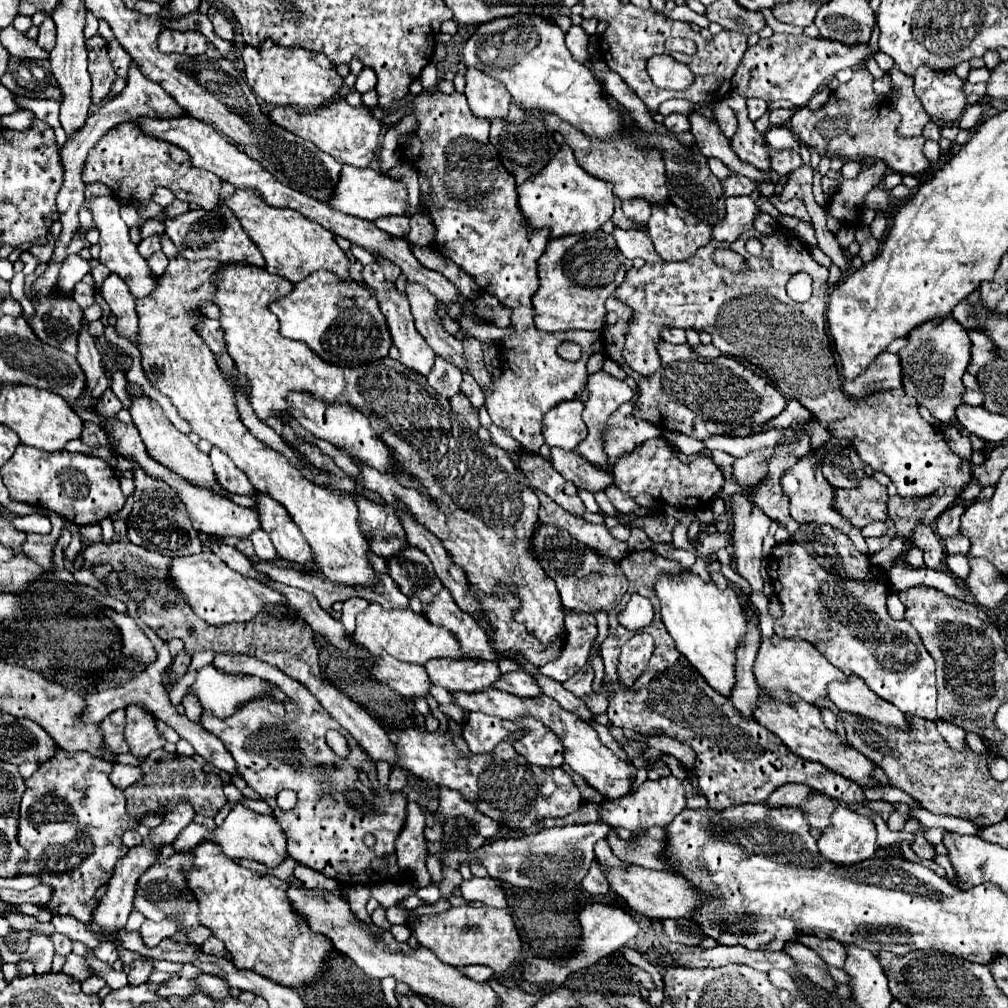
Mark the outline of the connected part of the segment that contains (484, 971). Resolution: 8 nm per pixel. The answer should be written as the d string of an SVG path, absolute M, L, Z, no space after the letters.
M470 965L470 967L466 967L466 975L470 979L474 979L474 981L480 981L480 983L486 983L492 977L492 973L494 971L490 967L486 967L486 965Z

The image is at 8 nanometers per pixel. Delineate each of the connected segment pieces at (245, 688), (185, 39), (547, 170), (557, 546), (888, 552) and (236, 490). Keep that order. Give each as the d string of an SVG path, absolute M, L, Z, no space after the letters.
M206 665L198 671L198 677L192 689L198 693L202 707L210 709L220 719L230 717L242 703L248 703L256 697L272 695L278 701L286 697L282 695L282 691L278 691L274 685L262 679L226 675L212 665Z
M162 29L158 35L158 49L162 53L184 53L184 55L202 55L208 49L208 41L200 31L172 31Z
M562 145L552 161L538 173L518 185L518 203L532 227L550 227L552 237L582 235L600 229L614 213L612 185L586 173L574 159L568 145Z
M542 523L534 533L532 545L534 545L534 555L538 563L542 565L546 575L554 579L560 591L562 605L566 609L574 609L582 613L610 611L620 603L622 595L628 589L628 581L618 561L600 557L596 549L588 549L584 543L572 539L572 535L566 529L558 529L554 525Z
M894 535L888 547L882 547L876 555L870 557L870 563L872 563L872 565L878 565L878 567L882 567L882 569L890 569L890 567L894 565L894 561L896 561L904 551L906 551L906 543L904 543L898 535Z
M212 447L210 453L208 453L210 461L212 461L212 467L214 467L214 473L216 473L216 479L218 483L230 491L232 495L250 495L254 499L254 487L252 483L248 481L248 477L230 461L228 455L224 455L218 447Z

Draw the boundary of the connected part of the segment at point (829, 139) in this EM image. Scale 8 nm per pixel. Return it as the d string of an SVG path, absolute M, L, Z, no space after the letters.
M858 67L852 79L832 91L830 101L824 109L810 111L808 107L800 107L794 111L790 119L792 131L798 135L800 143L816 149L820 155L840 157L842 161L848 159L882 159L888 163L892 171L902 175L918 175L930 167L930 161L922 155L924 137L900 137L898 125L900 115L888 109L888 99L880 99L872 89L872 73L864 67Z

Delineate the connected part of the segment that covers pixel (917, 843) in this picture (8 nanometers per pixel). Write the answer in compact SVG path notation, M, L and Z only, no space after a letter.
M916 831L914 839L910 841L910 849L920 857L920 859L934 859L936 851L934 845L924 837L924 831Z

